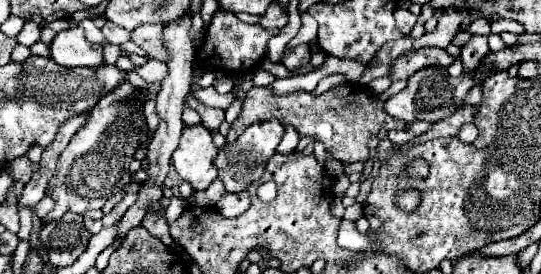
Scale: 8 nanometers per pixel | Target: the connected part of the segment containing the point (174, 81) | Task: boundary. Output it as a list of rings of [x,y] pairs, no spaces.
[[[184,17],[182,21],[178,21],[178,23],[168,23],[168,25],[164,27],[164,41],[166,41],[166,47],[170,49],[170,61],[166,61],[170,73],[168,73],[168,77],[162,81],[162,89],[160,89],[160,93],[158,93],[158,97],[156,97],[156,113],[158,113],[158,117],[160,117],[160,125],[158,125],[158,129],[154,131],[154,137],[152,137],[152,141],[150,141],[150,145],[148,145],[148,155],[146,155],[146,159],[148,159],[148,163],[150,163],[150,167],[148,167],[148,179],[142,183],[142,187],[140,187],[140,191],[138,191],[136,203],[126,211],[126,215],[124,215],[122,221],[118,223],[118,235],[116,235],[116,239],[120,239],[120,241],[128,235],[130,229],[134,229],[134,227],[140,225],[142,217],[148,213],[148,207],[150,207],[152,203],[160,201],[160,197],[162,197],[162,185],[164,185],[164,179],[166,179],[166,175],[168,175],[170,159],[172,159],[172,153],[174,153],[176,147],[178,147],[180,133],[182,133],[182,129],[184,129],[184,125],[182,125],[184,97],[190,93],[190,85],[192,85],[190,81],[192,81],[192,63],[194,63],[194,43],[192,43],[192,39],[188,37],[190,25],[192,25],[190,17]]]

